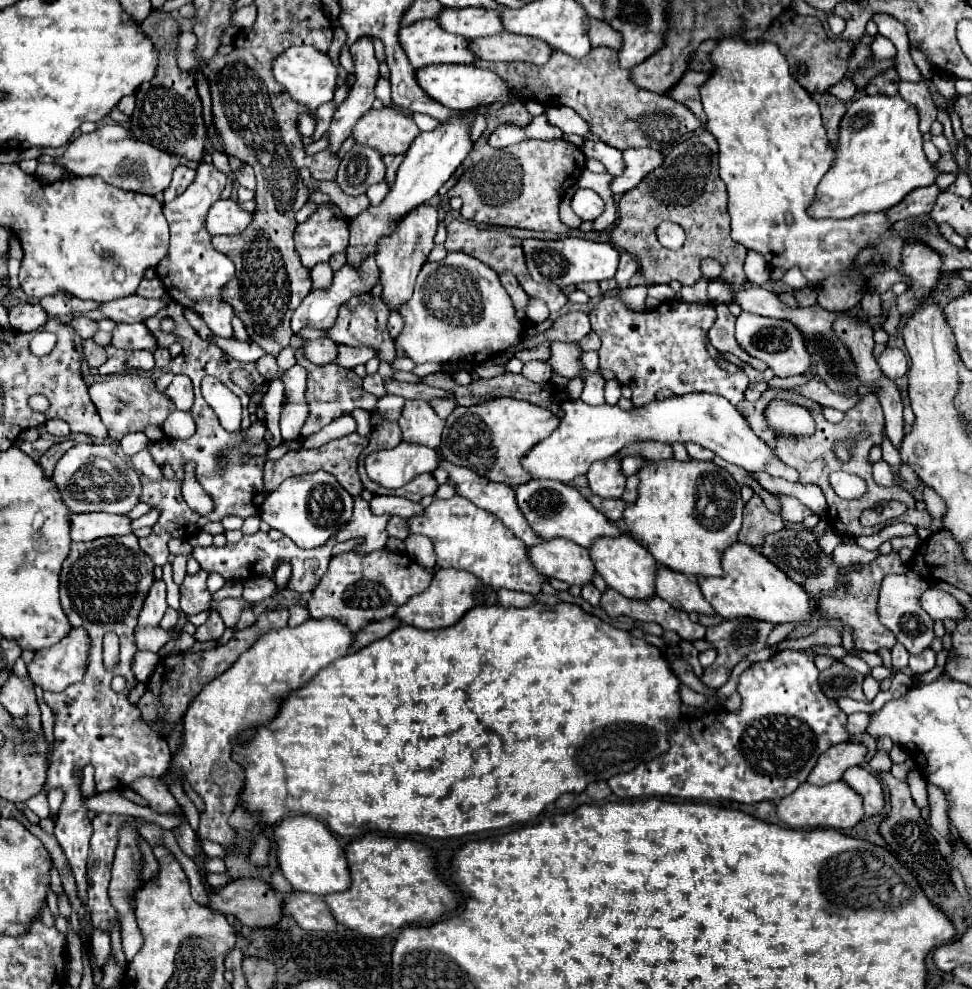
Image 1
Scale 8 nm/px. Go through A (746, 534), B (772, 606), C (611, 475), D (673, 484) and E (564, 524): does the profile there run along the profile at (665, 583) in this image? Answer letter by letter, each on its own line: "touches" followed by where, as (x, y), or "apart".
A: apart
B: touches (704, 596)
C: apart
D: touches (676, 570)
E: apart

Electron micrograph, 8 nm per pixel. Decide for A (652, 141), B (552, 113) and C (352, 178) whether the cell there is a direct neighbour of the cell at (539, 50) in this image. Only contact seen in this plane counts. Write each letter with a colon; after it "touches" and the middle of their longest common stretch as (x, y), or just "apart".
A: touches (517, 61)
B: apart
C: apart

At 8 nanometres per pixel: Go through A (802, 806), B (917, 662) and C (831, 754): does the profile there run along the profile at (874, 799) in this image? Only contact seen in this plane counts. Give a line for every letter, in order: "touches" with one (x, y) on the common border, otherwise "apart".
A: touches (856, 792)
B: apart
C: touches (850, 766)

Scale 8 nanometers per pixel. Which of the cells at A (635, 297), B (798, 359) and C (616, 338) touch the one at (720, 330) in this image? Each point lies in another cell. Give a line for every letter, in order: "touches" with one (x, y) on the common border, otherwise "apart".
A: apart
B: touches (746, 350)
C: touches (713, 322)

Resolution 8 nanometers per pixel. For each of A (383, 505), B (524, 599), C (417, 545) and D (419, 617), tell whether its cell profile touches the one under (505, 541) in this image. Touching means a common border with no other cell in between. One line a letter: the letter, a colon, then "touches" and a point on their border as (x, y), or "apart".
A: touches (416, 514)
B: touches (516, 590)
C: touches (431, 543)
D: touches (472, 574)

